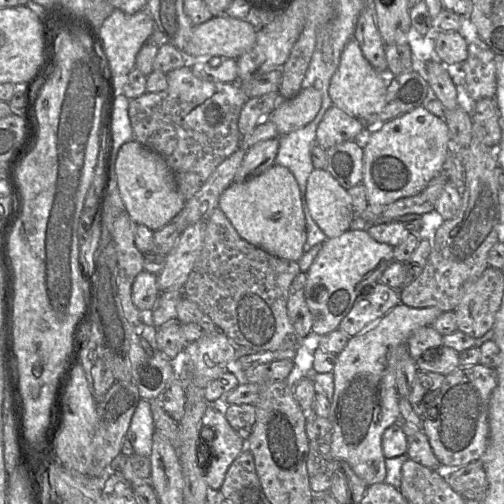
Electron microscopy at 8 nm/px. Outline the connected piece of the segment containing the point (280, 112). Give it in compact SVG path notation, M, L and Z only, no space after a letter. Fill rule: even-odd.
M313 87L301 89L299 94L290 100L281 99L268 118L276 125L279 135L286 135L311 122L318 113L322 103L321 92Z

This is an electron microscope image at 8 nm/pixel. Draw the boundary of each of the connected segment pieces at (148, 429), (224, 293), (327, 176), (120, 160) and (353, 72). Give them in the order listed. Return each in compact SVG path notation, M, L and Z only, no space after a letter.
M140 399L126 433L126 437L130 441L135 454L150 457L154 432L155 427L150 401Z
M216 207L206 220L202 249L182 287L183 295L196 303L237 347L257 352L286 350L298 346L299 337L287 312L289 288L301 272L297 261L283 260L244 240L223 211Z
M314 169L307 180L305 199L311 217L327 238L334 238L349 231L351 222L357 217L352 199L345 188L325 169Z
M136 140L120 147L115 160L115 174L125 211L136 224L142 224L154 232L170 223L182 210L185 199L178 192L166 160Z
M351 39L343 49L338 68L330 79L329 97L333 105L345 113L365 122L373 122L383 110L386 102L386 89L389 74L379 74L364 57L355 39Z

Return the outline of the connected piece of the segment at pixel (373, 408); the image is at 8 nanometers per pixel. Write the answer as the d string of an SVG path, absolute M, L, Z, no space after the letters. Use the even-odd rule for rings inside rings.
M400 302L362 333L350 337L343 351L337 355L332 371L334 395L328 418L333 426L331 453L334 458L347 462L356 475L368 486L385 482L386 457L382 450L382 435L388 427L400 421L395 373L397 363L409 354L405 344L415 330L431 326L441 313L442 311L437 307L413 308Z

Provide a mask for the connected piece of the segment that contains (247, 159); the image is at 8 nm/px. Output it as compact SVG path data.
M276 137L259 142L248 149L234 176L234 182L252 179L274 165L278 148L279 138Z

